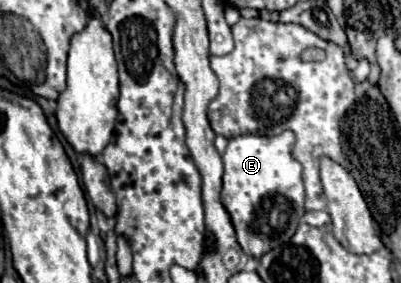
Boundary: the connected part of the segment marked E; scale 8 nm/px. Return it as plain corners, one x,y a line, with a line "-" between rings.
291,131
279,137
239,135
229,141
223,153
223,189
221,201
231,217
241,249
259,259
263,253
287,243
301,217
305,215
305,189
301,165
291,157
295,135

